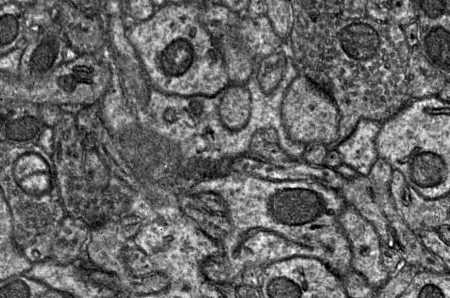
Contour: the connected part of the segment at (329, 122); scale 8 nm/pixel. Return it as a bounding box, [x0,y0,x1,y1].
[281,73,339,145]

